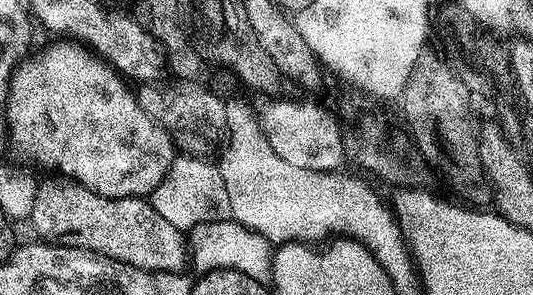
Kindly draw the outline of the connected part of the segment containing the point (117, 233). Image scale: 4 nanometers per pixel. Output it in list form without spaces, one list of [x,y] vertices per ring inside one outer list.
[[[94,192],[89,193],[88,202],[99,214],[99,225],[103,227],[104,232],[99,232],[91,242],[85,243],[86,250],[94,251],[106,258],[115,259],[120,263],[142,269],[151,274],[158,272],[178,273],[187,269],[190,253],[185,231],[176,228],[171,222],[164,219],[150,204],[141,201],[138,196],[108,198],[99,196]]]

